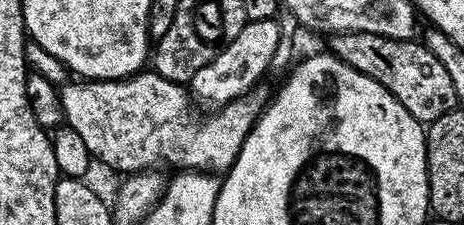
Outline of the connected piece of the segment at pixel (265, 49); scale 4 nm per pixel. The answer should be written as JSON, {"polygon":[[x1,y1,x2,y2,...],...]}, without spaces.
{"polygon":[[248,21,238,32,237,39,222,46,197,75,189,82,192,98,208,101,211,107,222,107,239,97,246,97,263,76,268,76,270,60,277,48,278,23,274,21]]}

